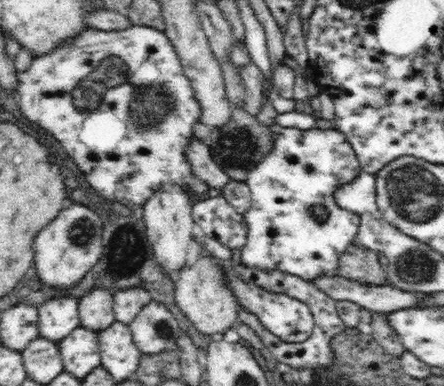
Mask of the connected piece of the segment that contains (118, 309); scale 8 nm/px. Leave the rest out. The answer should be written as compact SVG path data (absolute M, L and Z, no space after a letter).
M127 288L114 294L114 320L130 324L144 306L153 302L151 292L143 288Z

